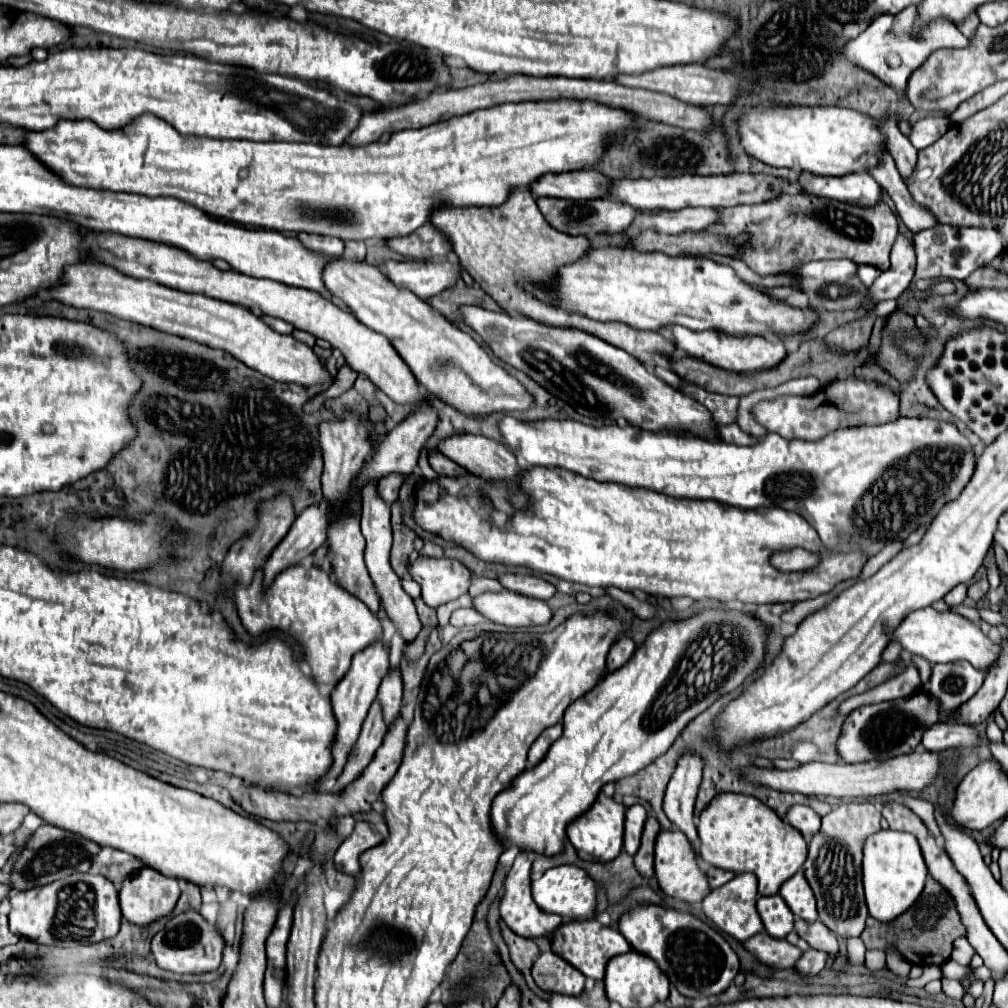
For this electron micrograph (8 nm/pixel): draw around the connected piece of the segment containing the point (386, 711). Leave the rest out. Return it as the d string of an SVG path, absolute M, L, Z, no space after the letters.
M390 671L380 689L378 689L378 697L376 701L380 703L382 707L382 717L384 717L384 723L386 727L390 727L396 717L400 715L400 707L402 707L402 677L400 677L400 671Z

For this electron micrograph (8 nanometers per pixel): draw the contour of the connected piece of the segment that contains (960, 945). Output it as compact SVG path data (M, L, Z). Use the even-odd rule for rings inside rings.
M958 937L952 945L954 945L954 949L952 949L952 955L950 955L950 957L952 957L956 963L968 967L972 955L976 953L976 951L972 949L972 945L968 943L968 939L966 939L966 937Z

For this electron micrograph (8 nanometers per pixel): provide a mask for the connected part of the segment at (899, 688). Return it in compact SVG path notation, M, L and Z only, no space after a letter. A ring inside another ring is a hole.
M908 665L900 675L890 677L888 681L884 681L882 685L862 693L862 695L854 695L848 701L844 701L840 705L840 713L842 715L850 715L856 707L860 705L868 705L868 703L882 703L882 701L894 701L894 699L906 699L910 695L914 695L916 691L922 689L920 683L920 675L918 671Z

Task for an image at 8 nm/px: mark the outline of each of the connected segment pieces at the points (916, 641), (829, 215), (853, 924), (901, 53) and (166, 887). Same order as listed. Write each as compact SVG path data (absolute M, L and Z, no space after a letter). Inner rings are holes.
M930 607L912 611L898 625L898 629L894 629L892 641L900 641L904 651L920 655L920 657L928 659L932 665L934 663L950 663L950 661L964 659L964 661L972 663L976 669L982 669L982 671L990 669L998 661L998 657L1002 653L1002 647L998 643L990 641L976 623L968 621L966 617L962 617L958 613L952 613L952 611L940 613L940 611L930 609Z
M782 195L774 201L760 203L760 205L738 205L732 209L720 209L720 225L712 225L712 233L726 235L726 237L738 237L742 233L750 235L750 245L740 249L742 261L756 271L758 275L778 275L782 271L796 269L796 265L818 261L818 259L850 259L864 265L872 265L880 271L886 271L890 267L890 249L896 241L896 215L886 203L880 203L876 207L856 207L842 201L832 201L826 197L816 195Z
M846 803L822 817L820 833L808 845L804 875L818 901L818 919L838 937L860 937L868 917L862 889L862 843L864 837L880 831L880 811L872 803Z
M906 7L896 15L880 15L876 17L866 31L862 31L856 39L848 41L844 49L844 57L854 65L874 73L886 85L892 85L896 91L904 91L908 77L914 69L918 69L932 51L940 47L964 47L968 45L968 37L964 37L950 19L936 19L930 21L926 27L916 27L918 13L916 7Z
M142 867L122 881L118 897L122 915L128 921L148 925L148 921L156 921L156 917L172 911L180 897L180 885L176 877L166 877L156 869Z

